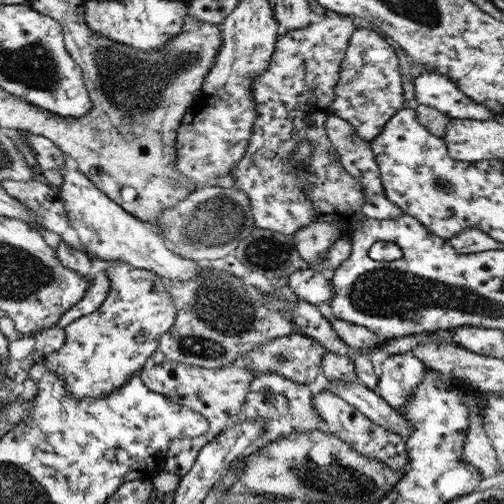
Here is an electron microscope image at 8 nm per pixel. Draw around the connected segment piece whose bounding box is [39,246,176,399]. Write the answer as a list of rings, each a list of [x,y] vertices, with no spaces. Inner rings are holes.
[[[84,246],[81,251],[96,267],[104,267],[112,288],[100,308],[73,321],[64,329],[66,340],[58,353],[39,357],[39,360],[63,378],[71,395],[79,399],[97,399],[119,389],[129,381],[130,375],[137,374],[137,370],[144,370],[151,364],[161,336],[174,325],[176,308],[161,275],[129,266],[122,259],[98,260],[94,251]]]

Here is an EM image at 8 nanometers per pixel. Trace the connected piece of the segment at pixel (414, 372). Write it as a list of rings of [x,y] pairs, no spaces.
[[[411,353],[385,355],[377,359],[380,396],[397,411],[425,379],[423,363]]]

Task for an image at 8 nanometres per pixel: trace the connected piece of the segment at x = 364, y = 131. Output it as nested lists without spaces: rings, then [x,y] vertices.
[[[356,28],[351,34],[335,86],[333,114],[348,121],[355,135],[372,144],[373,138],[384,130],[386,121],[403,106],[402,75],[398,71],[396,50],[372,29]]]

